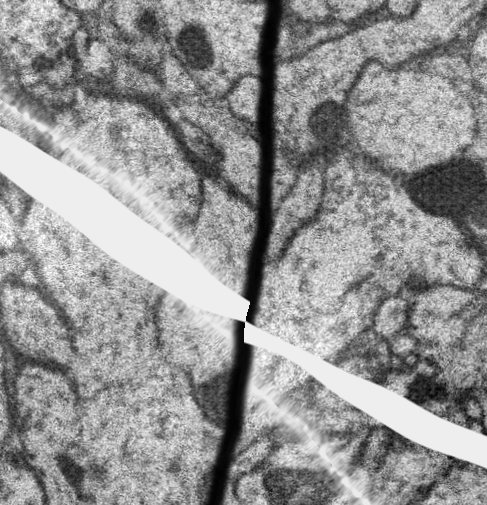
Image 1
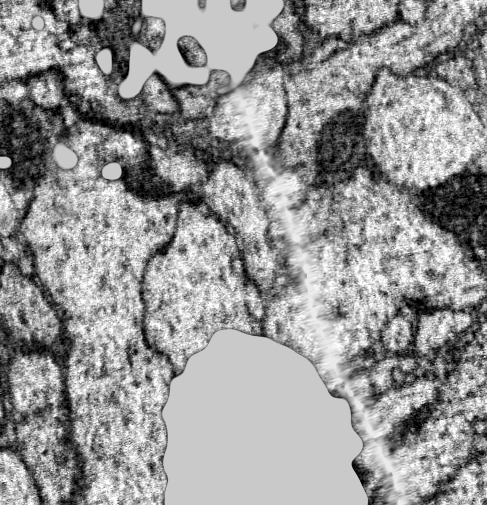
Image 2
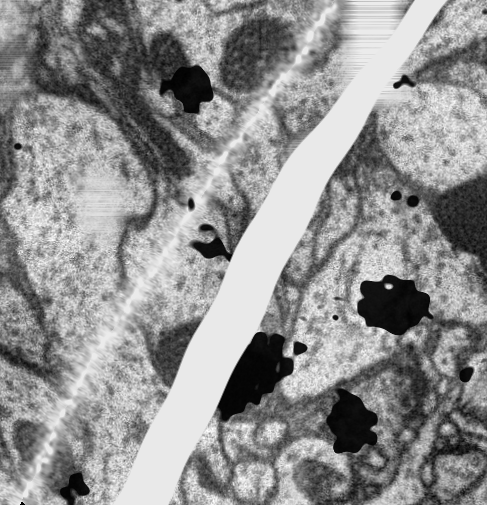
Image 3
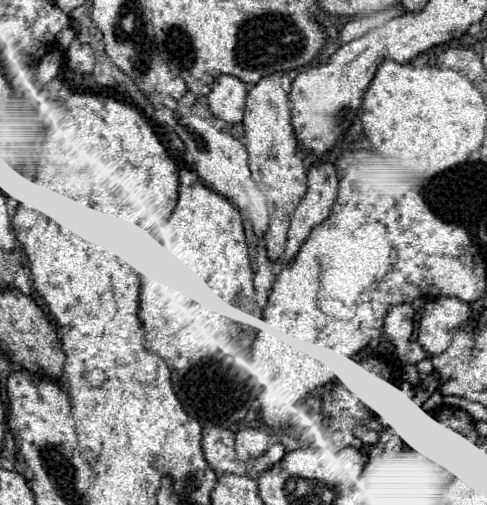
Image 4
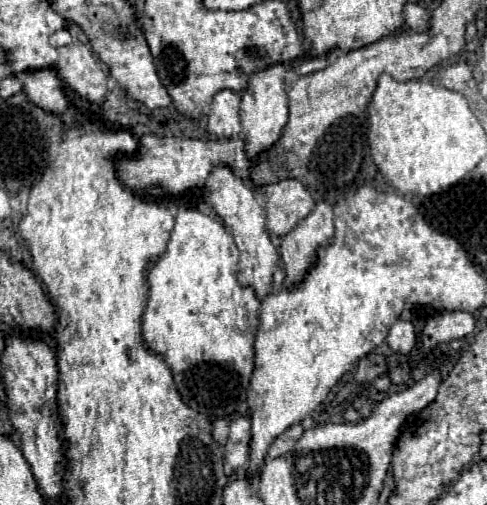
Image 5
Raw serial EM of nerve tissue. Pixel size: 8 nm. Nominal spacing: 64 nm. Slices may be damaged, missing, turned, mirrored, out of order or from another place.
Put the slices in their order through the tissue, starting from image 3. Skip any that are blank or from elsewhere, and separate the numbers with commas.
3, 4, 1, 2, 5

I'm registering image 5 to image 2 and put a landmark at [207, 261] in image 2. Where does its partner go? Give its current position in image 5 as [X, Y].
[205, 256]

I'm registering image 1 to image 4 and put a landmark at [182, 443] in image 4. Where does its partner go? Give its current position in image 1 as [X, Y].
[203, 449]

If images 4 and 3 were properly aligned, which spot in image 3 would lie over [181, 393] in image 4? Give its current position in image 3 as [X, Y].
[161, 363]

